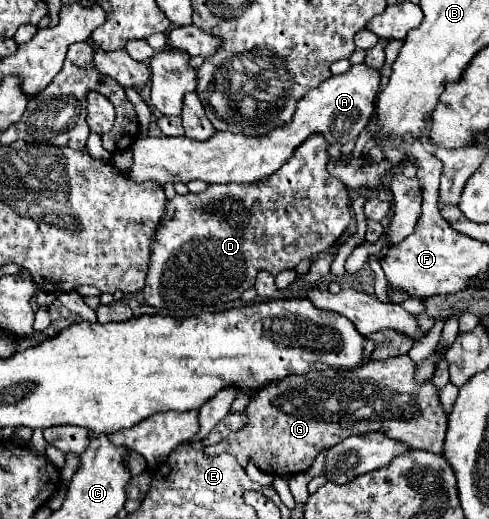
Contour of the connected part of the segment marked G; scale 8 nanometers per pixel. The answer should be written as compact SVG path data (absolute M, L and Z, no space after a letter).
M396 356L396 358L386 358L386 360L370 360L368 364L354 370L328 368L328 370L310 372L304 376L286 376L286 380L280 380L278 384L270 384L262 388L244 410L244 414L248 416L248 422L238 432L222 440L220 444L204 448L204 454L214 456L220 452L228 452L236 456L242 468L246 468L252 462L262 472L284 476L284 478L306 472L322 450L336 446L348 436L362 436L366 432L382 432L384 436L390 436L392 440L400 440L408 444L410 448L440 454L444 446L448 418L442 410L442 404L438 400L438 390L434 388L434 384L426 382L418 386L414 382L414 370L416 370L416 364L410 360L410 356Z

